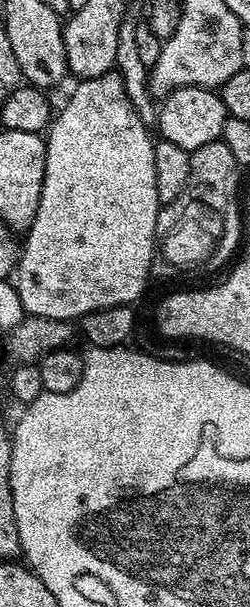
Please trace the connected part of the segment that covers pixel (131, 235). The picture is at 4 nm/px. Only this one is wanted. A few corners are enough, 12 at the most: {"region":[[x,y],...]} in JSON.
{"region":[[117,72],[53,115],[27,315],[130,306],[156,256],[155,139]]}

